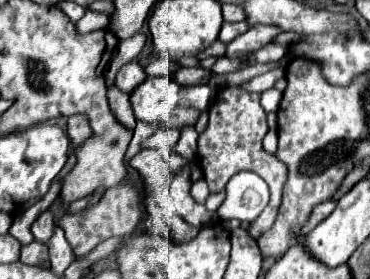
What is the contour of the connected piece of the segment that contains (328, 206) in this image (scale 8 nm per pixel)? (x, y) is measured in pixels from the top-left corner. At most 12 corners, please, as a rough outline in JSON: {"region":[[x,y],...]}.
{"region":[[334,201],[314,207],[300,233],[308,235],[336,207]]}

